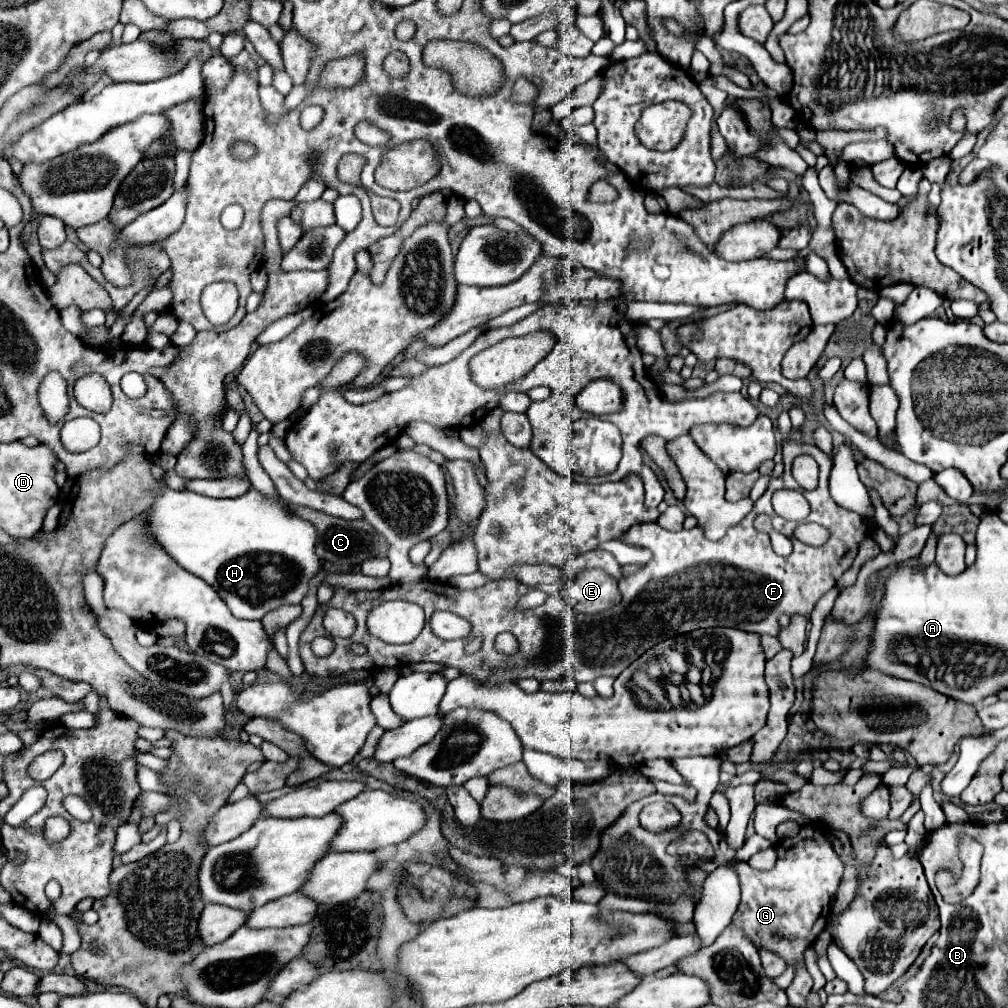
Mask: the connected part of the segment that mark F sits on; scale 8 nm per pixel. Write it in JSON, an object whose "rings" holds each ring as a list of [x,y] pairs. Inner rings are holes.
{"rings":[[[786,441],[784,443],[784,473],[780,477],[774,477],[768,483],[766,493],[754,503],[754,509],[740,525],[734,525],[728,529],[728,533],[720,541],[710,541],[704,537],[704,529],[696,525],[694,529],[682,529],[682,531],[668,531],[660,527],[658,523],[640,523],[634,525],[624,539],[628,543],[636,543],[640,547],[652,549],[654,559],[644,565],[636,575],[622,577],[622,567],[614,559],[612,553],[606,551],[606,573],[618,579],[620,593],[624,599],[620,605],[616,605],[610,611],[598,613],[598,615],[584,615],[584,623],[576,627],[576,633],[570,635],[568,627],[560,627],[560,621],[566,621],[572,615],[570,605],[564,601],[562,585],[552,583],[548,585],[548,601],[536,609],[528,609],[522,613],[514,613],[514,607],[528,591],[526,585],[518,583],[516,579],[498,579],[490,581],[480,589],[474,591],[462,591],[452,587],[450,583],[440,581],[418,581],[408,585],[392,585],[380,589],[380,591],[346,591],[346,589],[334,589],[334,597],[328,603],[328,607],[336,607],[342,611],[348,611],[356,619],[356,631],[350,639],[336,637],[336,649],[328,657],[316,657],[310,651],[310,643],[316,637],[324,637],[324,625],[322,615],[324,609],[318,607],[316,615],[300,635],[300,657],[306,667],[308,675],[314,677],[336,677],[340,673],[352,671],[352,669],[366,669],[376,671],[384,667],[348,667],[348,663],[390,663],[390,667],[402,667],[408,663],[418,661],[436,661],[446,667],[458,667],[462,673],[472,675],[480,683],[504,683],[504,681],[516,681],[520,677],[534,677],[538,681],[546,679],[560,679],[564,675],[572,675],[576,681],[596,681],[602,675],[618,677],[632,661],[636,661],[642,653],[646,653],[656,643],[674,637],[676,633],[688,633],[694,629],[706,629],[706,627],[736,627],[742,631],[752,631],[758,635],[778,635],[782,631],[778,617],[780,613],[786,615],[804,615],[810,619],[810,613],[818,599],[830,591],[836,581],[842,577],[842,573],[852,565],[858,545],[864,537],[870,535],[870,525],[864,517],[836,505],[828,493],[828,473],[832,469],[832,457],[824,451],[816,449],[816,445],[800,445]],[[798,455],[812,455],[820,465],[820,485],[814,491],[802,491],[802,495],[810,503],[810,515],[804,523],[818,523],[826,527],[832,537],[822,547],[808,547],[794,539],[792,531],[796,529],[796,521],[786,521],[778,515],[774,515],[774,529],[786,535],[792,541],[792,553],[788,557],[778,557],[772,551],[770,537],[766,533],[758,533],[752,527],[752,519],[758,513],[770,513],[772,515],[772,493],[778,489],[798,489],[798,483],[794,481],[790,467],[794,457]],[[390,599],[402,599],[416,603],[426,613],[426,625],[422,633],[408,645],[390,645],[380,641],[378,637],[368,633],[366,617],[368,613]],[[434,611],[450,611],[472,625],[472,635],[484,637],[484,647],[474,653],[464,653],[464,639],[444,641],[436,637],[428,625]],[[510,631],[516,635],[520,643],[520,651],[516,655],[500,655],[494,649],[494,639],[498,633]],[[350,643],[364,643],[368,647],[366,655],[354,655],[348,651]]]}

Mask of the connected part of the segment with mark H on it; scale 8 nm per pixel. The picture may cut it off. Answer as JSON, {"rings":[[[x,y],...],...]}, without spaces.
{"rings":[[[164,481],[158,487],[158,499],[148,515],[150,533],[184,569],[204,579],[224,599],[232,615],[244,619],[262,619],[282,605],[298,605],[308,593],[308,583],[322,569],[316,555],[316,527],[296,517],[280,495],[268,497],[256,489],[233,499],[216,499],[196,495],[192,491],[174,491]]]}

